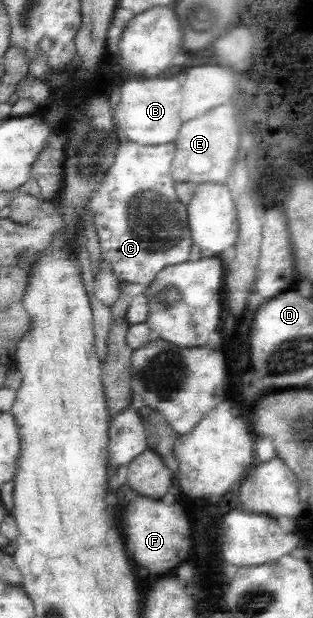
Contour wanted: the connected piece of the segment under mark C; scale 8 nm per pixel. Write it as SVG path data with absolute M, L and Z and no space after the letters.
M120 141L116 157L100 185L92 191L88 204L99 237L101 255L113 267L119 281L150 286L164 267L188 261L190 249L194 249L191 229L188 225L187 206L182 203L174 189L170 177L170 167L176 153L176 144L144 145L132 141Z

